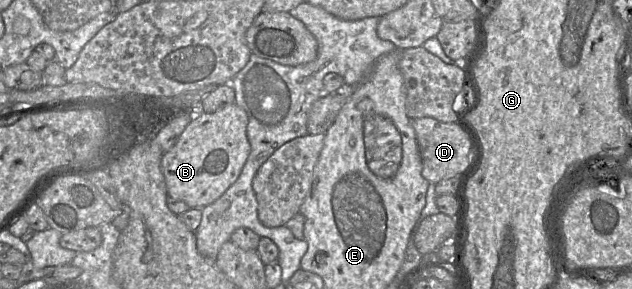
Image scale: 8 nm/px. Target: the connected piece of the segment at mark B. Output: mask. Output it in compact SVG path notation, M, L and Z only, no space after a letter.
M236 103L228 104L213 113L194 112L193 120L161 159L161 170L168 195L183 201L190 209L202 209L216 201L237 180L249 156L251 147L246 133L247 125L248 116Z

